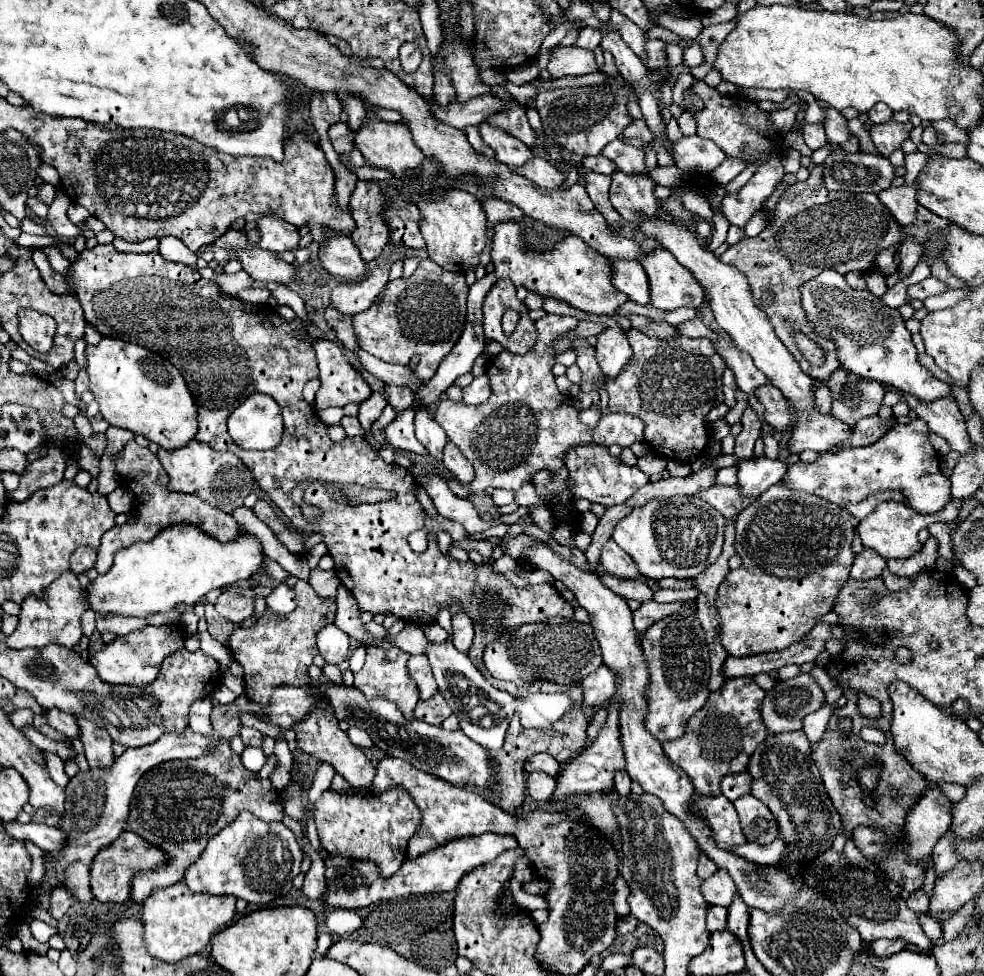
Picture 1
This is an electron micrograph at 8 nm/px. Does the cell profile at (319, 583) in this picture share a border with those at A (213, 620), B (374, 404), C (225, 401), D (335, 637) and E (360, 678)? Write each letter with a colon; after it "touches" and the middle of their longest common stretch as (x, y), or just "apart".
A: apart
B: apart
C: touches (336, 576)
D: apart
E: apart

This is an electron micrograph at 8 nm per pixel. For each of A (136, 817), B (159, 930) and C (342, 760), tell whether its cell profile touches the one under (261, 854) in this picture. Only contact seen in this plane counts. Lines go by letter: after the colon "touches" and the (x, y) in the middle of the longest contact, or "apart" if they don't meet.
A: touches (223, 828)
B: touches (208, 892)
C: apart

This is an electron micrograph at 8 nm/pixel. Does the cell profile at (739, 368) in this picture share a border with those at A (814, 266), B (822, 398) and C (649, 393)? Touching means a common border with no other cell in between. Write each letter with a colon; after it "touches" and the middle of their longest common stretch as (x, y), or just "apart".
A: apart
B: apart
C: touches (719, 353)

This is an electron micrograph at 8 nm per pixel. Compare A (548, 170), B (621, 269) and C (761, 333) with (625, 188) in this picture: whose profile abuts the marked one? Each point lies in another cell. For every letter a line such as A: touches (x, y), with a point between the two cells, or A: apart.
A: apart
B: apart
C: touches (650, 218)

